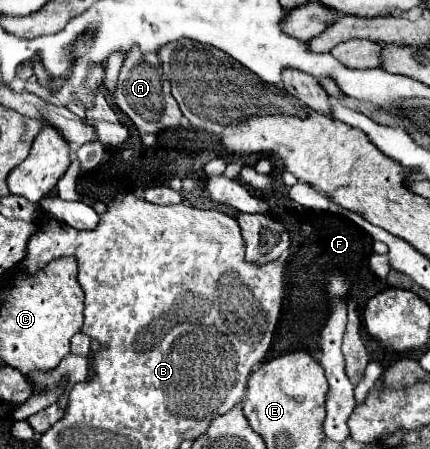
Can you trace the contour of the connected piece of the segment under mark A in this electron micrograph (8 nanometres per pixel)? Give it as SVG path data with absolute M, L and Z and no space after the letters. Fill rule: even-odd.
M132 49L122 65L114 101L132 119L132 123L136 125L136 129L142 135L178 127L178 123L182 119L182 111L170 93L170 81L166 79L166 75L162 71L158 55L148 53L146 57L142 57L142 53L138 53L138 49Z

